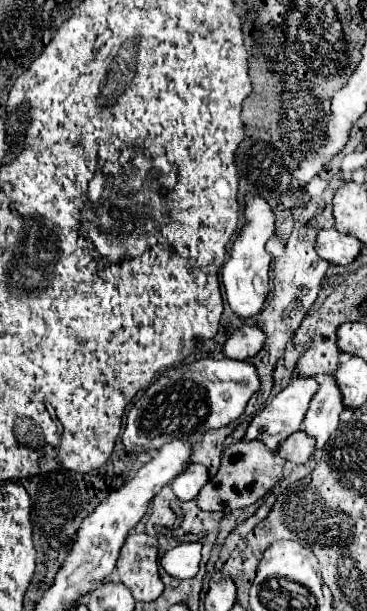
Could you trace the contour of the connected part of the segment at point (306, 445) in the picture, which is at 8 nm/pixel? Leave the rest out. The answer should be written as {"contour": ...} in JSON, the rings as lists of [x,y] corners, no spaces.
{"contour":[[[293,432],[291,436],[287,436],[285,440],[279,442],[277,454],[283,460],[295,462],[295,464],[307,464],[313,456],[315,450],[315,440],[307,438],[307,434],[303,432]]]}

